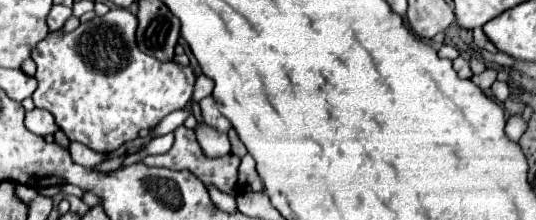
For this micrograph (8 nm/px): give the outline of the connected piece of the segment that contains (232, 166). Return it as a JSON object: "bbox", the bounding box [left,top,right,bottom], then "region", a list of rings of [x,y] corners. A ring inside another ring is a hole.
{"bbox":[141,127,239,195],"region":[[[179,127],[175,129],[175,141],[171,151],[167,151],[165,155],[149,155],[145,159],[141,159],[141,163],[145,165],[163,165],[167,169],[187,169],[191,171],[195,177],[199,177],[205,185],[215,185],[219,191],[225,191],[229,195],[239,193],[239,185],[237,185],[237,167],[239,167],[239,157],[235,155],[225,155],[225,157],[217,157],[217,159],[209,159],[203,155],[197,139],[195,139],[195,131],[187,129],[187,127]]]}

